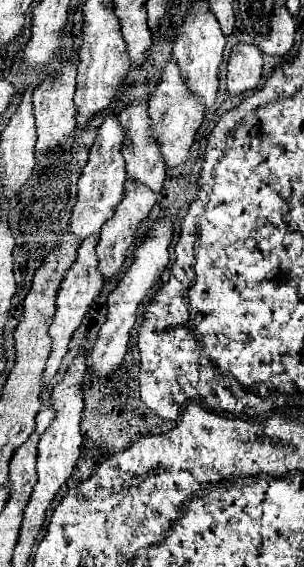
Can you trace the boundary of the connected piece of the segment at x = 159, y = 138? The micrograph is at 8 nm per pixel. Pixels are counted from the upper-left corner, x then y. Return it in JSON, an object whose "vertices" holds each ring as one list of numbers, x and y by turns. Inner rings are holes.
{"vertices":[[170,61,166,65,166,69,162,71,162,81,156,87,156,91,152,93,152,97,150,97,148,103,150,103,150,107,148,107,148,115,150,115,150,135,158,143,166,167,168,169,174,169,178,165,184,165,190,159,190,149,194,145,196,131,202,125,204,107,202,107,202,101,196,99,186,89,184,79,180,75,180,69,178,69,176,61]]}

